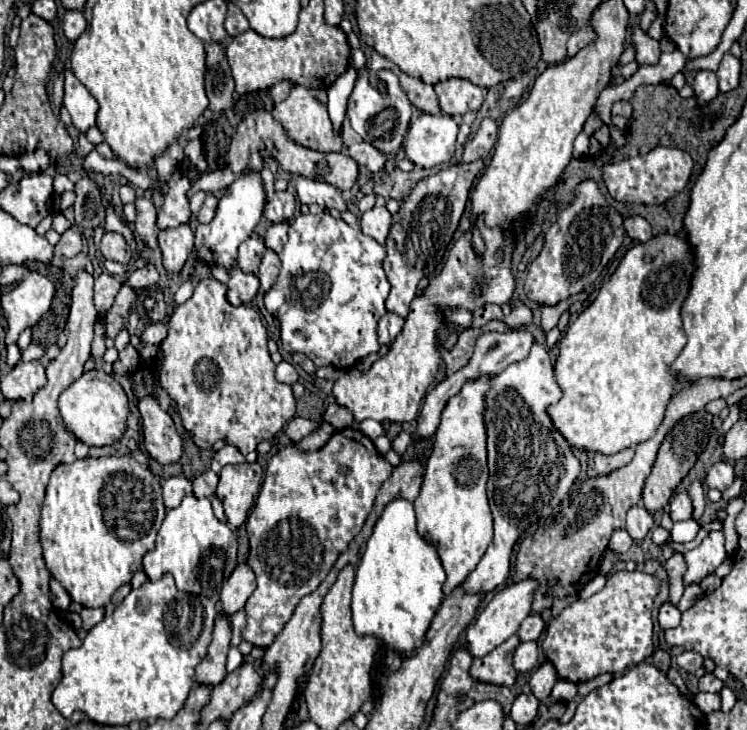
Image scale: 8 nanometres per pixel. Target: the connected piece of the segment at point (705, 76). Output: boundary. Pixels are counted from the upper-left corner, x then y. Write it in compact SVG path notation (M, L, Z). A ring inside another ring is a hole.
M699 71L695 75L693 89L695 89L695 95L697 95L699 103L709 103L709 99L715 99L717 93L719 93L715 73L713 71Z

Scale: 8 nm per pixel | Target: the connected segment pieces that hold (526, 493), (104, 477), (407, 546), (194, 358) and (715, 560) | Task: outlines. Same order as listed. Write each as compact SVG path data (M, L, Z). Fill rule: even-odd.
M533 345L529 357L511 363L503 373L493 377L493 387L487 395L485 425L489 451L489 483L487 495L493 513L495 539L483 559L465 579L465 591L493 591L509 577L511 553L529 523L547 519L553 509L567 497L573 481L581 471L567 439L555 429L547 407L561 399L561 389L553 375L553 365L541 345Z
M129 455L99 459L87 457L57 465L47 483L39 521L40 543L47 569L73 601L83 607L105 607L111 601L111 595L121 585L129 583L133 573L141 569L143 555L155 547L155 537L165 513L167 509L161 501L161 483L149 469L143 469Z
M405 499L391 501L381 517L377 519L373 533L367 541L367 549L361 557L361 563L355 571L355 585L353 585L353 621L355 621L355 633L357 635L373 635L385 645L393 647L399 655L411 657L415 655L417 647L423 645L425 631L437 613L441 601L443 601L443 583L445 583L445 571L441 567L441 561L437 559L437 551L431 543L419 537L415 529L415 511L413 503Z
M203 279L203 281L199 281L199 285L193 291L193 297L187 303L175 307L175 313L173 313L173 317L169 321L169 333L161 341L161 351L163 351L163 365L161 365L161 371L159 371L159 381L161 381L163 389L169 393L169 397L177 403L183 427L191 433L191 439L201 449L211 449L215 441L225 441L227 445L233 445L243 455L247 455L247 453L255 451L255 447L261 441L271 441L283 429L283 425L289 423L295 417L295 397L293 397L293 391L291 391L289 385L281 385L275 379L275 363L271 361L271 355L269 355L269 349L267 349L267 331L265 331L265 327L261 323L259 313L253 307L249 307L249 305L233 307L227 301L227 297L225 297L225 285L219 283L219 281L215 281L215 279Z
M723 529L721 531L711 531L701 541L699 547L695 547L689 553L685 553L685 561L687 561L685 585L699 583L703 577L707 577L709 573L713 573L723 563L723 559L727 557L723 545L725 545Z

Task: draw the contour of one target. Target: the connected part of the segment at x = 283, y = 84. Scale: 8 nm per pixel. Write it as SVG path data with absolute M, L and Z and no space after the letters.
M287 80L279 82L277 85L273 86L270 95L274 103L279 103L283 101L287 95L289 95L293 84Z

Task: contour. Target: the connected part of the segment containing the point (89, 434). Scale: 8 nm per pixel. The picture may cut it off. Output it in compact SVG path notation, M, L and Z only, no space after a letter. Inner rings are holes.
M105 371L83 373L58 399L58 408L65 427L85 445L103 447L117 443L125 433L125 421L129 415L129 401L123 387Z

